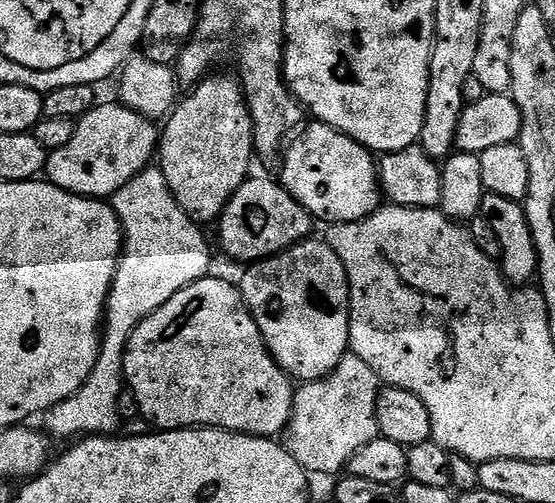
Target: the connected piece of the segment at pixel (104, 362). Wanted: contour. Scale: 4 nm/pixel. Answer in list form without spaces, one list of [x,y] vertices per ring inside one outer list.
[[[150,165],[143,173],[139,173],[123,189],[119,189],[111,197],[113,211],[121,222],[121,233],[123,236],[123,250],[121,259],[117,263],[117,272],[113,278],[113,284],[109,290],[109,301],[105,308],[103,320],[103,334],[101,336],[101,352],[95,361],[95,369],[91,369],[91,377],[78,389],[67,401],[55,405],[51,410],[44,412],[44,430],[54,440],[69,439],[76,440],[78,437],[113,437],[123,426],[123,420],[119,413],[119,397],[122,391],[126,390],[125,382],[125,354],[127,345],[131,341],[131,333],[151,313],[155,313],[175,293],[187,289],[195,281],[206,278],[209,271],[209,243],[200,226],[194,223],[193,218],[183,209],[179,209],[179,201],[171,193],[167,185],[167,177],[163,177],[160,166]]]

